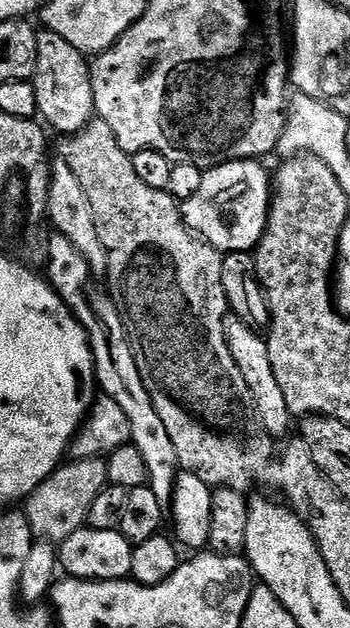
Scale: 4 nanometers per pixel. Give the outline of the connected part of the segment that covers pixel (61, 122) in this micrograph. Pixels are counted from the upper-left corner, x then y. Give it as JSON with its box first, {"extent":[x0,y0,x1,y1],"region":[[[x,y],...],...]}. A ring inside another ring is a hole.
{"extent":[32,29,95,137],"region":[[[45,29],[38,31],[38,52],[32,82],[36,89],[38,115],[51,132],[59,131],[57,134],[62,137],[74,135],[95,118],[90,63],[87,56],[72,49],[64,37]]]}

